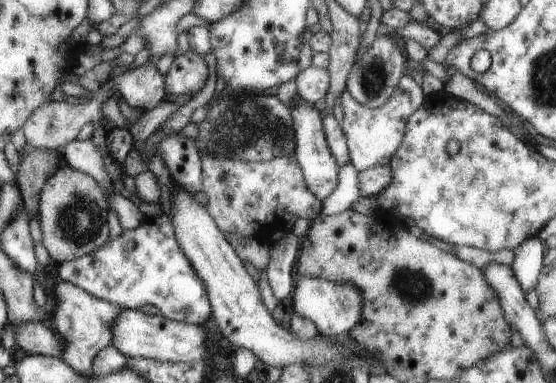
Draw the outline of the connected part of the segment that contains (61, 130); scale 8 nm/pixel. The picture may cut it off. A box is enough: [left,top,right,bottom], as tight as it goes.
[23,79,116,149]

